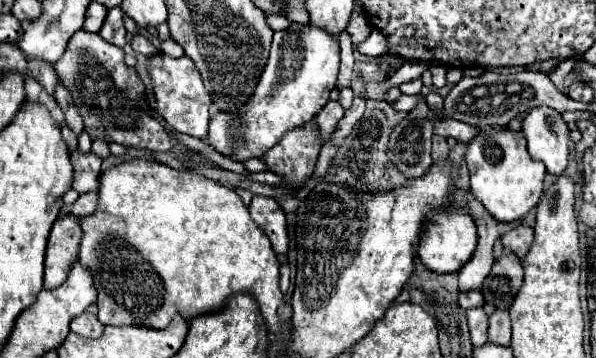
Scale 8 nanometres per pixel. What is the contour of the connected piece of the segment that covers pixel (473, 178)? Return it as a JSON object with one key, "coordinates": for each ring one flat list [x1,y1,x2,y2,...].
{"coordinates":[[486,129,466,147,466,165,470,169,470,191,480,199,484,209,500,223,516,223,538,205,544,193,544,163,530,157,524,135,512,131]]}

